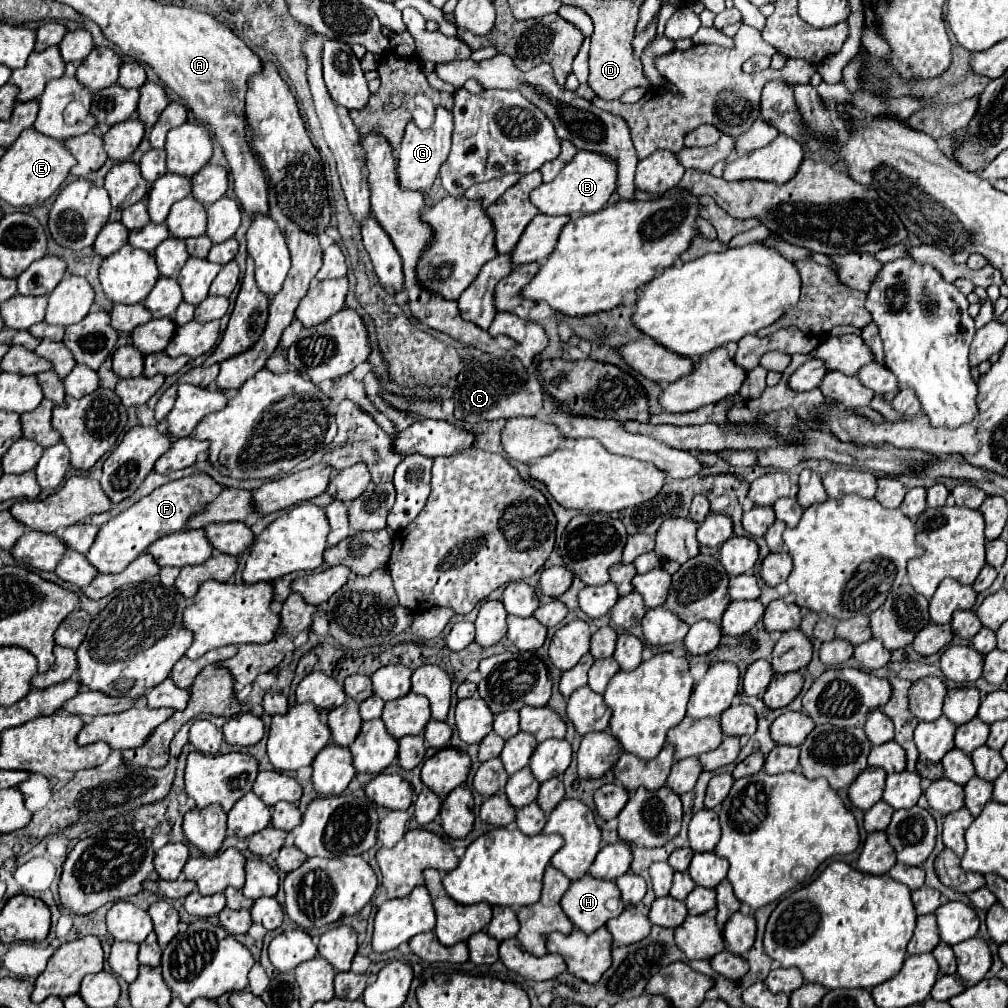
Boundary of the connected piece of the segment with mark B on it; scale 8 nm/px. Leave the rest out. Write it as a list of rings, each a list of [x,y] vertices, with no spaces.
[[[577,151],[575,157],[563,167],[563,171],[551,181],[531,191],[531,203],[545,215],[571,215],[571,213],[595,213],[603,209],[617,189],[617,163],[609,155],[593,151]]]

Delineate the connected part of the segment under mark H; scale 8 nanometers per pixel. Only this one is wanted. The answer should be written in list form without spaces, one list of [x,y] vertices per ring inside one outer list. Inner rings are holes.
[[[589,875],[571,883],[569,891],[561,899],[561,907],[571,923],[587,935],[591,935],[593,931],[603,927],[607,919],[623,911],[615,881],[591,879]],[[611,899],[613,905],[609,905]]]

